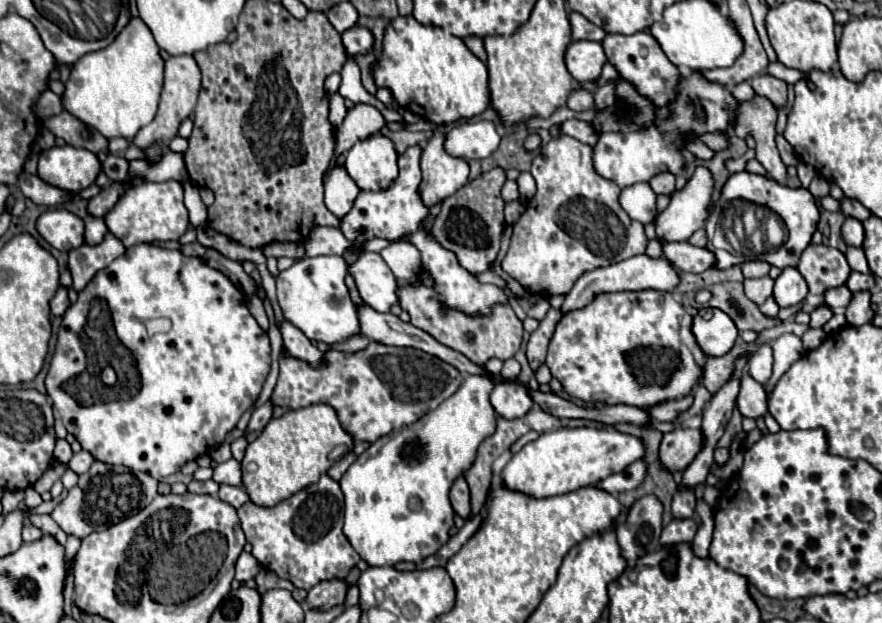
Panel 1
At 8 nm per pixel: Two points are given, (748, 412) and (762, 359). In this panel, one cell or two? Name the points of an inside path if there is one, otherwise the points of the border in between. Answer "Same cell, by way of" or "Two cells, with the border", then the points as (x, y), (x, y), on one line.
Two cells, with the border (746, 371), (757, 382), (759, 382), (759, 384), (762, 384), (765, 387)

